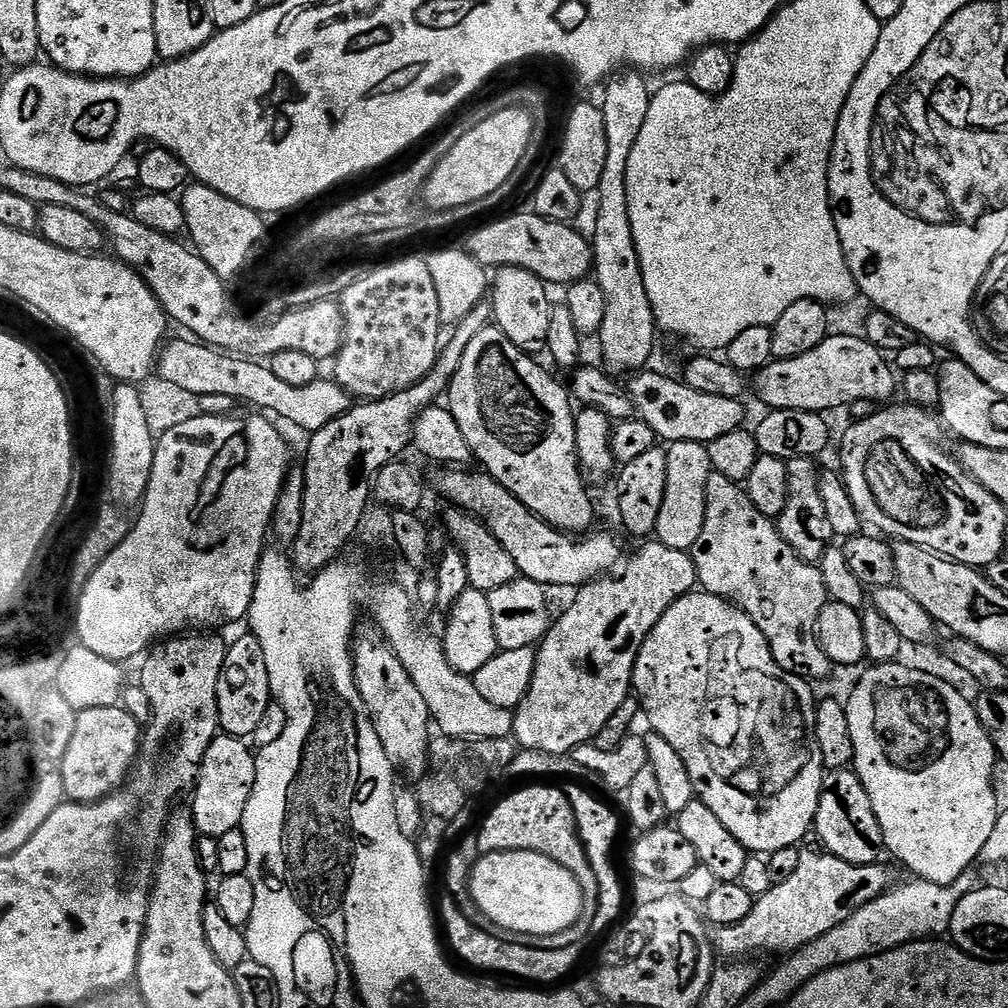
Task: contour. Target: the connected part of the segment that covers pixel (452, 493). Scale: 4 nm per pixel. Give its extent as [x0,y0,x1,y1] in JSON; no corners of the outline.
[440,470,622,590]

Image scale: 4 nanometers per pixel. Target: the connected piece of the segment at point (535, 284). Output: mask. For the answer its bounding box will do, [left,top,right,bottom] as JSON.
[490,268,554,354]

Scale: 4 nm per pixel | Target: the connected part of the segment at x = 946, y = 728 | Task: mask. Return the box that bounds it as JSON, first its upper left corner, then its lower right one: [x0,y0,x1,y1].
[844,662,1002,884]

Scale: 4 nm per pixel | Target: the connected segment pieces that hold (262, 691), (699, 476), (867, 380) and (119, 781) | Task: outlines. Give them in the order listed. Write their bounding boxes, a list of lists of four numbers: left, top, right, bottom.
[[216,634,274,737],[654,440,713,552],[755,336,898,414],[58,706,142,804]]

